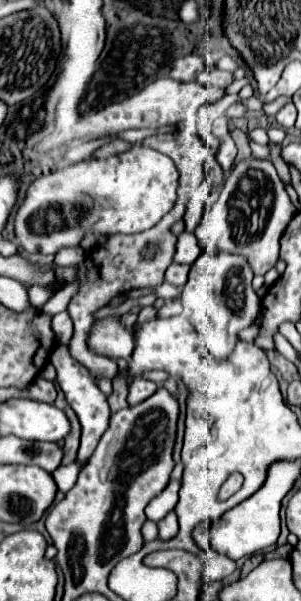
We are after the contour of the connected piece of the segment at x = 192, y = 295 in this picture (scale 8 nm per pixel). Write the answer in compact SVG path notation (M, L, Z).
M201 254L191 266L181 302L193 308L193 316L197 318L197 324L193 324L195 332L201 336L205 348L216 360L227 358L233 352L235 344L239 342L238 332L253 326L261 314L261 300L251 288L251 278L251 268L247 268L239 256Z

